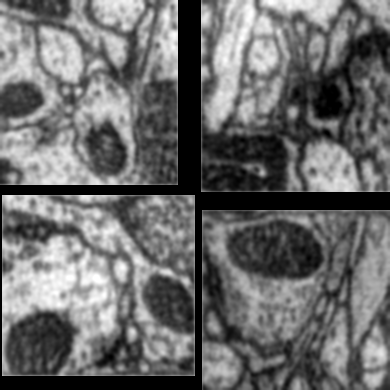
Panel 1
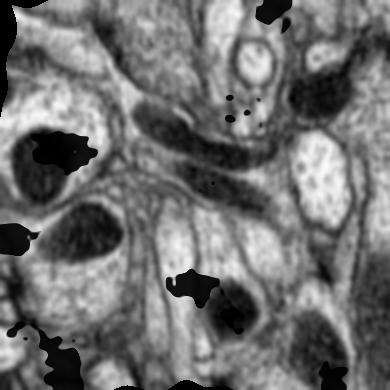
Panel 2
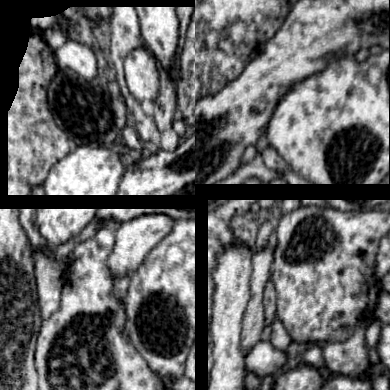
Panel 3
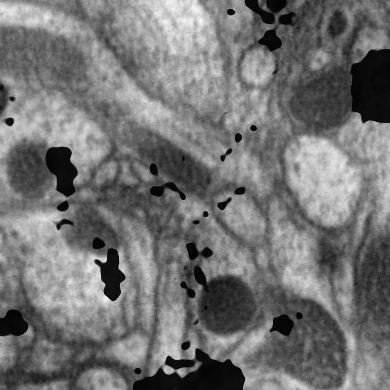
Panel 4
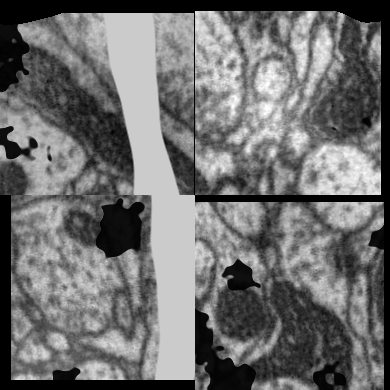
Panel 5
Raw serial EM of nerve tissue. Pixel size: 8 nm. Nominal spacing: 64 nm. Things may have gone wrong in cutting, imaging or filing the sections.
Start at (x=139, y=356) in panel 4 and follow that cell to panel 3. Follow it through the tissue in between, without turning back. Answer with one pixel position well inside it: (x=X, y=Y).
(x=261, y=359)

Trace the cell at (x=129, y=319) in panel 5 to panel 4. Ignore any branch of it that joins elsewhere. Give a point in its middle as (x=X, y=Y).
(x=131, y=312)

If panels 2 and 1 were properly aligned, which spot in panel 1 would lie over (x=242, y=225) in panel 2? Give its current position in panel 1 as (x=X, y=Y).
(x=36, y=24)

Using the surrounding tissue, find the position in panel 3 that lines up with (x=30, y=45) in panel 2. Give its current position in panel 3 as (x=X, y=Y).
(x=371, y=25)

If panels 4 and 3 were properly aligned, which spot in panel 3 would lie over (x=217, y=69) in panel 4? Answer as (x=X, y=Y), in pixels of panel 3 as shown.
(x=181, y=80)

